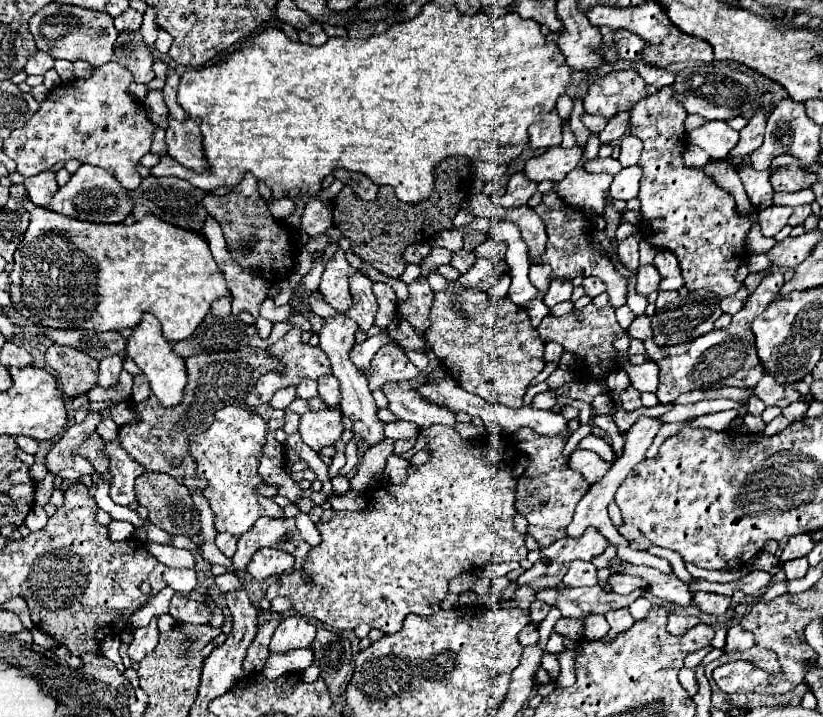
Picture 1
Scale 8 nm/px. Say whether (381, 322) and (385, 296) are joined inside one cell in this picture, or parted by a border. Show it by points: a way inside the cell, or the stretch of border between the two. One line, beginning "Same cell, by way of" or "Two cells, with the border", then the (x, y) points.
Same cell, by way of (384, 309)

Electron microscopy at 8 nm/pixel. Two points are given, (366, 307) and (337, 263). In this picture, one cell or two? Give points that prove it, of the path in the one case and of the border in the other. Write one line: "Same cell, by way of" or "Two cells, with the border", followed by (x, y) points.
Two cells, with the border (346, 313), (352, 307), (353, 304), (352, 295), (350, 294), (349, 277), (350, 274), (353, 274), (357, 271)

